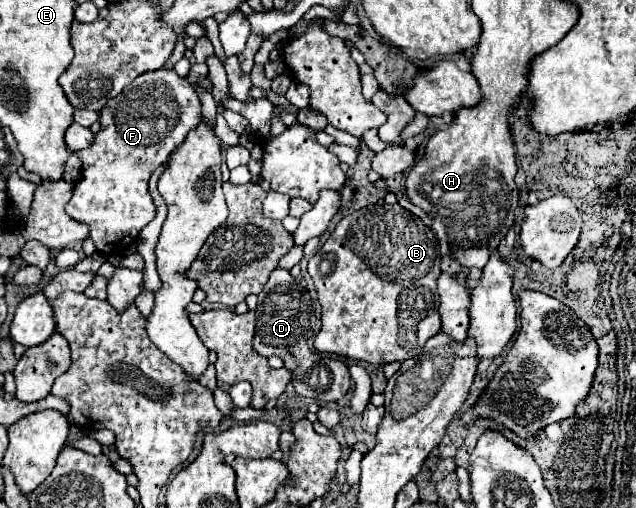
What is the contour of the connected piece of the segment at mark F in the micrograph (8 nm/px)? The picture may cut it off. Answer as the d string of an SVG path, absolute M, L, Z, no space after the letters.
M175 71L143 73L127 89L99 111L101 129L83 151L72 152L83 163L81 179L65 211L75 221L89 225L91 241L103 255L121 255L135 243L139 231L155 217L155 205L147 189L151 173L175 151L195 125L201 103L187 79Z

